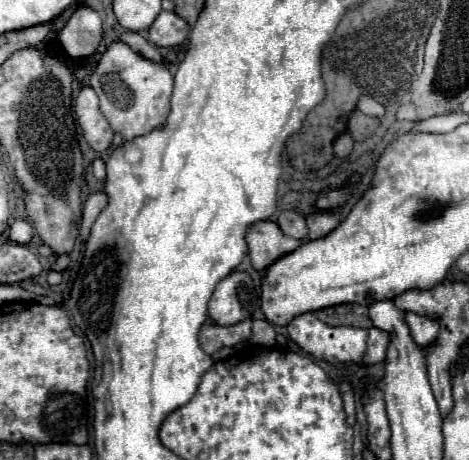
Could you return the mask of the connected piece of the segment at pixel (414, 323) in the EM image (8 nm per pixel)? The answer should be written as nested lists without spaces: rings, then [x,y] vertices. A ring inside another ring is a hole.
[[[407,312],[405,318],[407,318],[407,324],[411,328],[411,336],[419,346],[427,346],[435,340],[437,330],[439,330],[439,324],[435,320],[429,320],[429,318],[413,314],[413,312]]]

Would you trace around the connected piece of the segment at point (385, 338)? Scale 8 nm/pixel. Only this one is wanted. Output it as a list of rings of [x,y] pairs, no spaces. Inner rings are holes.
[[[377,328],[369,330],[369,338],[367,338],[367,352],[363,356],[361,366],[373,366],[383,362],[385,352],[387,352],[387,344],[389,344],[389,334]]]

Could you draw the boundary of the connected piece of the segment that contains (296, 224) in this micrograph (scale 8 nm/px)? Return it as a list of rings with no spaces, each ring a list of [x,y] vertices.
[[[283,210],[283,212],[279,214],[277,222],[279,222],[281,230],[283,230],[287,236],[293,236],[293,238],[297,238],[297,240],[301,240],[301,242],[307,240],[309,230],[307,230],[307,222],[305,222],[305,218],[303,218],[301,214],[297,214],[297,212],[293,212],[293,210]]]

